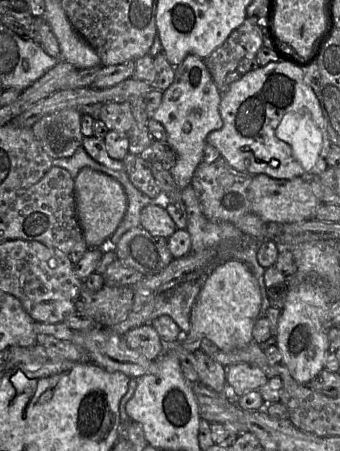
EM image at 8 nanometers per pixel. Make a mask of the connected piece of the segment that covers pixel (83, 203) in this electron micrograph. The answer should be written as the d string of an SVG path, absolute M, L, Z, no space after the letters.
M83 168L74 178L74 193L83 238L90 248L101 248L124 218L127 210L125 190L116 179L93 169Z

